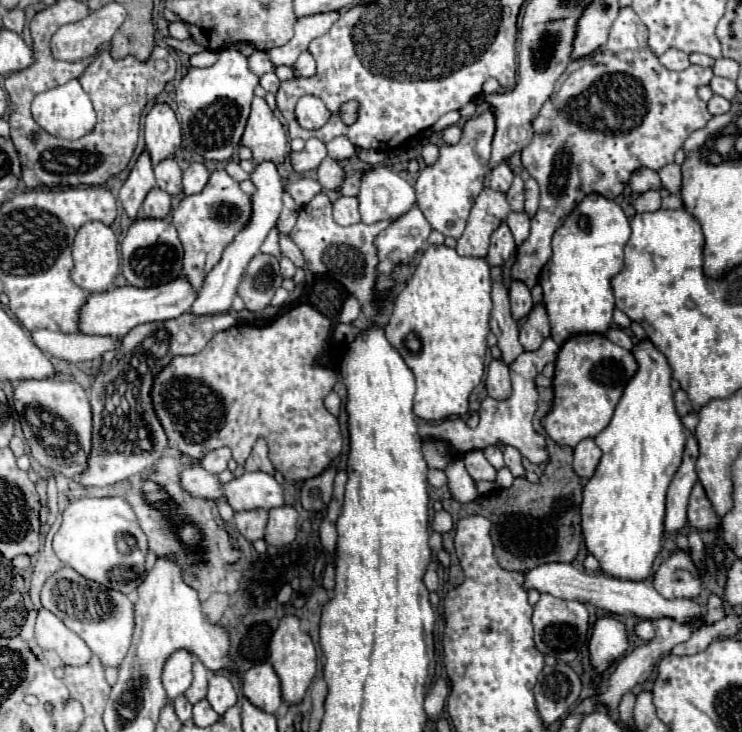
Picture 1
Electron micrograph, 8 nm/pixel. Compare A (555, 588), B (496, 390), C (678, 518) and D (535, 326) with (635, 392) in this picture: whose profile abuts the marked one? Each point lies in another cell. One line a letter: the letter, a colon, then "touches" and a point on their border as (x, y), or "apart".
A: touches (622, 578)
B: apart
C: touches (669, 485)
D: apart

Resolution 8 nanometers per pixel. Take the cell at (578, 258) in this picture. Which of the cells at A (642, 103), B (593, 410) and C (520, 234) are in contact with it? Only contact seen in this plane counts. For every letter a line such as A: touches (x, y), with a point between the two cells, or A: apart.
A: touches (563, 221)
B: touches (581, 332)
C: apart

